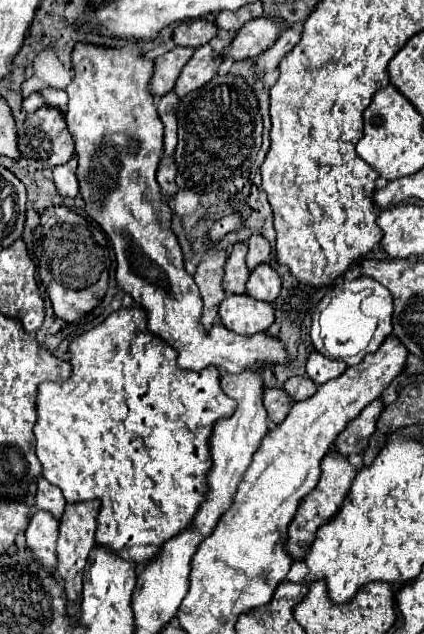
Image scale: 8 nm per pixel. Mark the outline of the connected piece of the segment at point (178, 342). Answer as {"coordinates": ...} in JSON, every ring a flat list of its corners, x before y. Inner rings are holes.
{"coordinates":[[78,43,72,53,72,63,74,63,74,79,66,89,68,93,66,123,76,139,76,159,78,159,76,177,80,185,80,195,84,199,84,211,104,229,114,247,118,265,116,267,118,287,124,289,128,295,132,295,132,299,146,311,148,329,178,351,176,361,182,369,200,371,208,365,214,365,228,373,242,373,246,369,260,369,262,365,286,363,290,359,290,353,286,353,284,345,268,333,242,337,230,333,219,322,218,325,212,326,208,335,200,323,202,299,192,275,188,275,184,269,182,249,170,227,172,211,168,203,162,201,160,187,156,183,156,169,162,159,162,121,156,113,154,97,148,91,152,61,146,61,142,53,132,45,126,45,122,49,106,49,90,43],[88,175,92,175,92,179,98,185,92,185]]}

